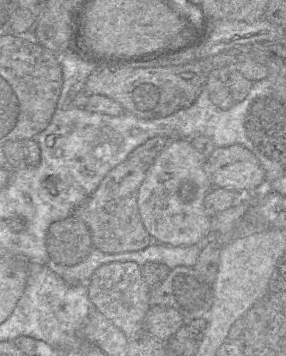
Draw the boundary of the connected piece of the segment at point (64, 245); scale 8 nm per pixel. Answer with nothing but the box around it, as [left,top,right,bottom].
[46,216,92,265]

